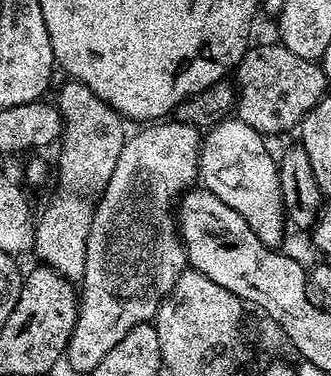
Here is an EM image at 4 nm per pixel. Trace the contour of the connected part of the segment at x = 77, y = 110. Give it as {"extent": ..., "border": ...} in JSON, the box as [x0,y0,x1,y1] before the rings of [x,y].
{"extent":[32,79,127,282],"border":[[[66,79],[64,81],[65,85],[62,86],[61,90],[58,92],[57,97],[55,97],[55,103],[57,109],[61,112],[61,123],[63,125],[61,130],[61,138],[59,141],[59,149],[61,148],[61,153],[57,156],[57,188],[58,192],[54,194],[49,200],[49,205],[41,212],[41,220],[36,221],[35,229],[33,232],[33,250],[32,255],[34,257],[38,256],[40,263],[44,267],[55,270],[59,273],[64,280],[70,282],[81,282],[85,279],[85,267],[87,266],[87,234],[91,230],[91,218],[93,217],[93,209],[95,207],[95,197],[100,194],[103,189],[107,186],[107,182],[111,182],[111,173],[115,171],[115,162],[119,162],[119,154],[123,154],[123,146],[125,145],[127,139],[127,131],[125,132],[125,127],[127,127],[126,121],[122,116],[115,111],[107,102],[103,102],[103,98],[99,98],[99,94],[95,94],[95,90],[91,90],[91,86],[83,86],[83,82],[78,80]]]}

